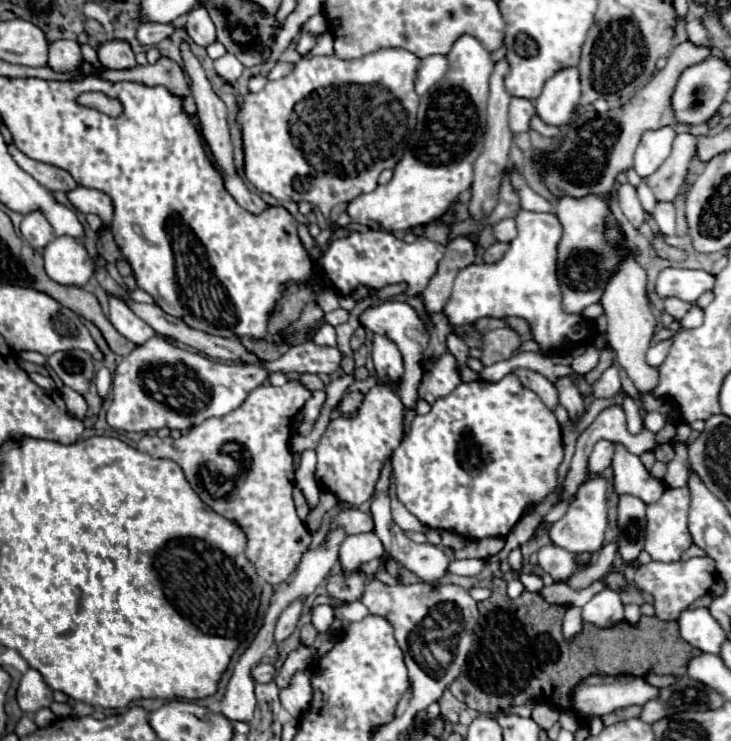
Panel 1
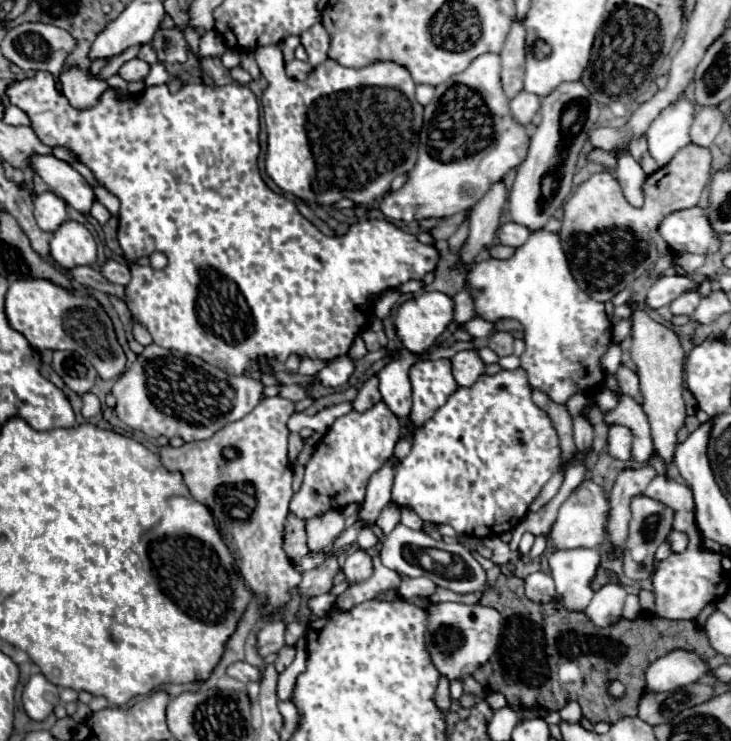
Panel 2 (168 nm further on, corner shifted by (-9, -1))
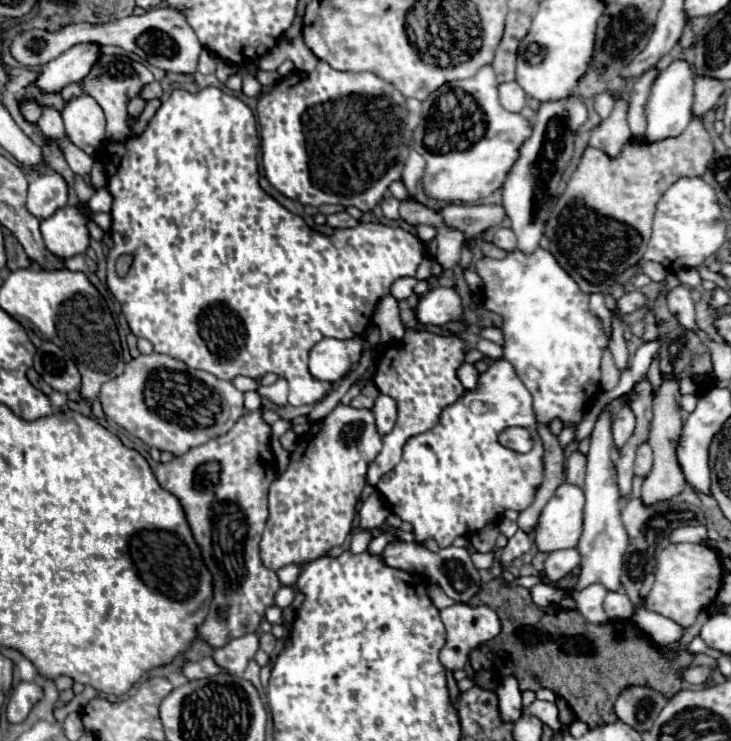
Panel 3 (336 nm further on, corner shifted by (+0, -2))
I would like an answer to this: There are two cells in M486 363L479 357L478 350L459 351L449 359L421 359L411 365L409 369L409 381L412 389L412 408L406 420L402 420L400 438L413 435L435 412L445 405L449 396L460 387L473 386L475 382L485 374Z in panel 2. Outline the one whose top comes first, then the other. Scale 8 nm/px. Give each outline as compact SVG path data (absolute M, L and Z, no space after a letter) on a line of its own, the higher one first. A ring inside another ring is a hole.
M478 350L459 351L451 359L453 376L460 387L473 386L485 374L486 363L479 357Z
M420 358L409 369L409 381L412 408L406 420L402 420L400 438L412 436L460 388L453 376L451 360L444 358L435 361Z

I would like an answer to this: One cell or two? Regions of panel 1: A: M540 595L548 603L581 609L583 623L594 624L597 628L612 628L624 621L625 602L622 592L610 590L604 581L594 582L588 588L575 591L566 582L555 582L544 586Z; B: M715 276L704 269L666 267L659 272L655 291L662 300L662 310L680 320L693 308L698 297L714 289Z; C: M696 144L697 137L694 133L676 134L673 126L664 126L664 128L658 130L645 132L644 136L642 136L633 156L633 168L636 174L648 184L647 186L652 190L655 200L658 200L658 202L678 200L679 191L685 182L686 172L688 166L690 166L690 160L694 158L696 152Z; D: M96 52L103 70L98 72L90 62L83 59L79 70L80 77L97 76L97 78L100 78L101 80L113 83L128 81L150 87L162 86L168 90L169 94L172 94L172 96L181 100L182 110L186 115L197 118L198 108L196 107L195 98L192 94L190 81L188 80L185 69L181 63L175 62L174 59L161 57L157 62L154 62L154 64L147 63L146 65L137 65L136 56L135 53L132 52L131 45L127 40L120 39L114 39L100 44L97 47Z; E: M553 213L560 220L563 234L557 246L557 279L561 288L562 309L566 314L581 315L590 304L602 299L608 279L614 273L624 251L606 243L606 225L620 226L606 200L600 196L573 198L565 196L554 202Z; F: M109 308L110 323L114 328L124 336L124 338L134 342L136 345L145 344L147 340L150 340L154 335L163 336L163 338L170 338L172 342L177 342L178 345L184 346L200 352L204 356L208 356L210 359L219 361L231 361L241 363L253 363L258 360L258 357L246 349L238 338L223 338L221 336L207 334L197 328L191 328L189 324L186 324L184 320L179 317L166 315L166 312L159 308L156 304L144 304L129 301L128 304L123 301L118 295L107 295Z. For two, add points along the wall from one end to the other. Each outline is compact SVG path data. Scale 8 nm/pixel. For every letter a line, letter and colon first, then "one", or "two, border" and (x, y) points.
A: two, border (606, 588), (596, 593), (581, 609)
B: two, border (662, 300), (668, 296), (674, 296), (684, 299), (692, 305)
C: two, border (677, 134), (672, 141), (670, 153), (657, 169), (644, 180)
D: two, border (136, 65), (123, 69), (103, 68)
E: one
F: two, border (128, 304), (129, 308), (143, 319), (156, 334)

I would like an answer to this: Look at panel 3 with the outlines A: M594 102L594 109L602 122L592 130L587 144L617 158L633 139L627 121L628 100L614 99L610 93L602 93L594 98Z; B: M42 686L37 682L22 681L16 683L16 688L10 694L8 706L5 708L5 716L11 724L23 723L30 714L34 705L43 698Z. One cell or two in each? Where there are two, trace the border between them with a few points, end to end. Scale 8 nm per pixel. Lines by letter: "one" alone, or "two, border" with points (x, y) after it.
A: two, border (617, 99), (609, 116), (602, 119)
B: one

